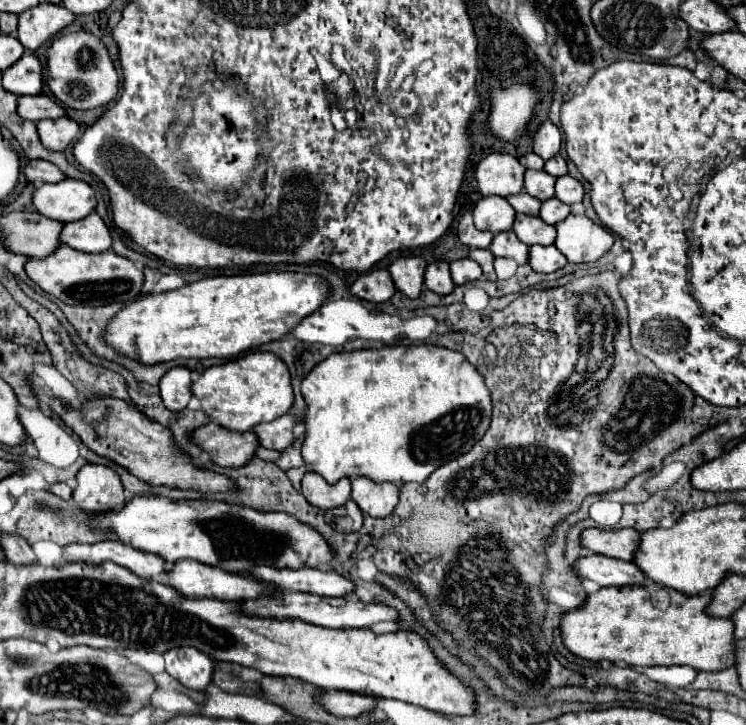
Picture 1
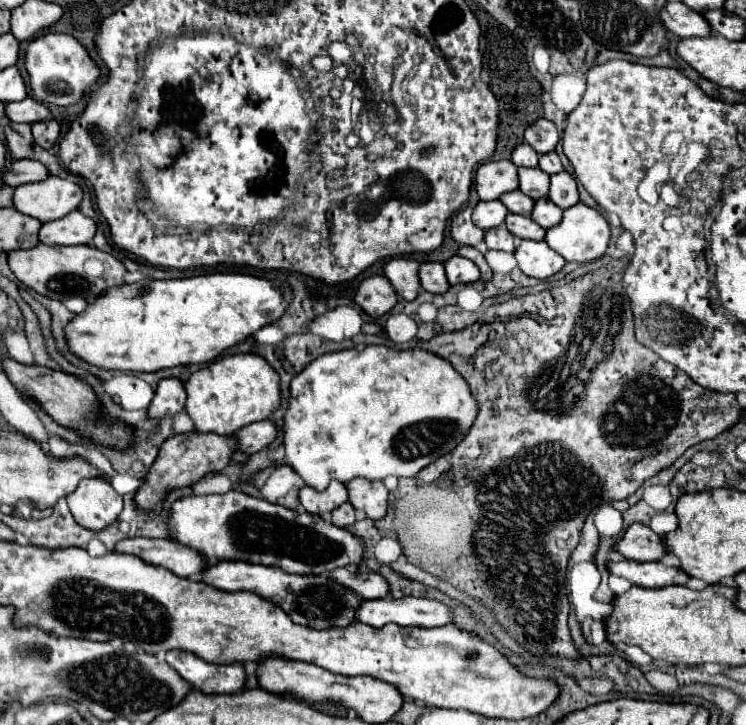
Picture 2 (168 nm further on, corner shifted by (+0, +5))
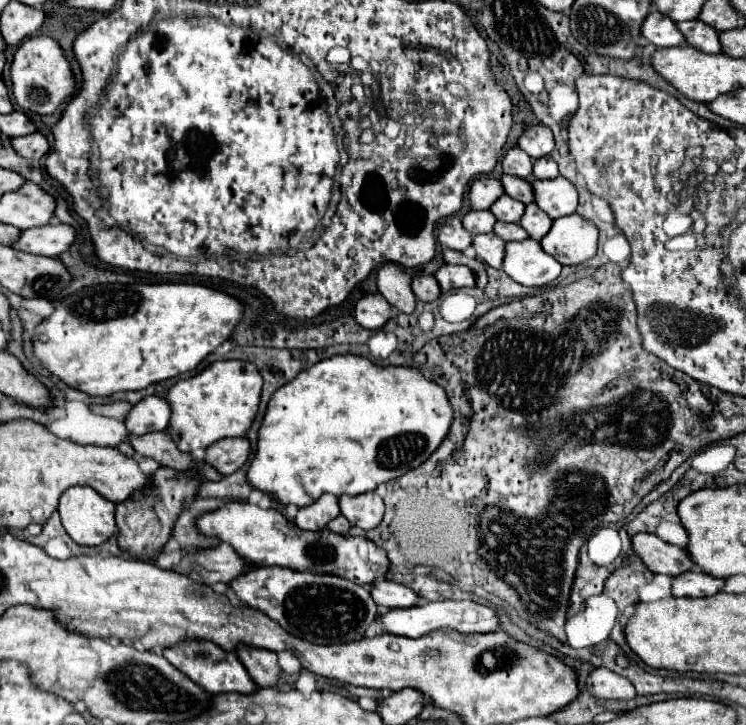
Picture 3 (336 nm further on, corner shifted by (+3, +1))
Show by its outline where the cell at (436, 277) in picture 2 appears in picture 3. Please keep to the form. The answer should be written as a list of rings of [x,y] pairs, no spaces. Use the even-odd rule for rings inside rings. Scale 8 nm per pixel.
[[[425,274],[415,276],[411,286],[413,286],[415,296],[419,300],[423,300],[423,302],[433,302],[433,300],[437,300],[441,296],[441,288],[439,288],[439,284],[437,284],[437,280],[433,276],[425,276]]]

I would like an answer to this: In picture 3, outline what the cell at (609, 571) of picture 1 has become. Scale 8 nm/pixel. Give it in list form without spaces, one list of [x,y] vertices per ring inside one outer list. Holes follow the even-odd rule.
[[[687,570],[671,578],[673,596],[711,596],[711,594],[717,594],[721,586],[723,586],[723,580],[717,580],[697,570]]]

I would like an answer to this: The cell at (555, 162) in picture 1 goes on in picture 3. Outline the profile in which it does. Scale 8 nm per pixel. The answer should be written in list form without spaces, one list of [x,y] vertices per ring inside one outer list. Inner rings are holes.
[[[543,156],[543,158],[535,160],[533,162],[533,176],[535,178],[555,178],[555,176],[559,176],[555,160],[551,156]]]

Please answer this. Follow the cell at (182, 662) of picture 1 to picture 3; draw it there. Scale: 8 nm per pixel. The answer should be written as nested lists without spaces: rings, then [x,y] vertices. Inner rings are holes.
[[[193,640],[193,642],[183,642],[171,648],[163,650],[163,656],[187,678],[191,678],[195,684],[199,684],[203,690],[209,694],[219,694],[219,692],[239,692],[239,694],[253,694],[257,690],[255,682],[247,674],[245,666],[237,658],[235,652],[225,652],[219,646],[205,642],[205,640]]]

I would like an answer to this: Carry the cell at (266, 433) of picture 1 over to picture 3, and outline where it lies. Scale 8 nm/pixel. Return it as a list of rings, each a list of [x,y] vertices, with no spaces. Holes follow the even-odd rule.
[[[247,436],[239,438],[223,438],[207,448],[205,462],[215,466],[221,474],[233,474],[239,470],[251,454],[251,444]]]

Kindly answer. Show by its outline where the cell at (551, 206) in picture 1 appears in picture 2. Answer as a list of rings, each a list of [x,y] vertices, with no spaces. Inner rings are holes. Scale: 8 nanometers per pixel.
[[[540,198],[536,200],[534,204],[534,210],[532,210],[532,220],[542,226],[544,230],[552,228],[554,224],[558,224],[562,218],[562,210],[558,206],[554,206],[554,202],[550,202],[548,198]]]

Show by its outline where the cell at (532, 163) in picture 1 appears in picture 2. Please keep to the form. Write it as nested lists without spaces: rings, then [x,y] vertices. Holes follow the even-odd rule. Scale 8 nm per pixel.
[[[520,144],[514,148],[512,152],[512,162],[516,166],[528,166],[528,168],[536,168],[538,166],[538,154],[532,146],[528,144]]]

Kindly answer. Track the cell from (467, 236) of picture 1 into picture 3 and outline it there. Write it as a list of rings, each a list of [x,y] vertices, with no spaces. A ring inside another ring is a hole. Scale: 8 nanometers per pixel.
[[[459,216],[445,218],[437,230],[437,238],[443,246],[447,246],[451,250],[459,250],[459,252],[463,252],[473,242],[473,236],[463,228]]]

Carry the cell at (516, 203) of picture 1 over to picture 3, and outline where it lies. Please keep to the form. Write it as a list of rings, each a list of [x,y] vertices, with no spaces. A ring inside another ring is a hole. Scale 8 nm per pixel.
[[[503,194],[491,208],[489,208],[497,220],[503,220],[503,222],[519,222],[523,212],[525,212],[525,206],[521,202],[517,202],[515,198]]]

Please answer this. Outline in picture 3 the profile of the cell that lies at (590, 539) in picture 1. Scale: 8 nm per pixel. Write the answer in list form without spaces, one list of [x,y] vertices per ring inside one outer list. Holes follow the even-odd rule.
[[[639,532],[631,538],[631,542],[633,542],[633,550],[641,558],[641,562],[655,574],[675,576],[693,566],[683,548],[667,544],[667,542],[659,540],[655,534]]]

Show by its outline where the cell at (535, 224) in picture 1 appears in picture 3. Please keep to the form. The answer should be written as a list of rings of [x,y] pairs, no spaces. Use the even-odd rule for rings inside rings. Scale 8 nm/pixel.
[[[497,222],[495,224],[495,234],[499,238],[503,238],[505,242],[509,242],[509,240],[527,240],[529,238],[529,234],[523,230],[523,226],[509,224],[509,222]]]

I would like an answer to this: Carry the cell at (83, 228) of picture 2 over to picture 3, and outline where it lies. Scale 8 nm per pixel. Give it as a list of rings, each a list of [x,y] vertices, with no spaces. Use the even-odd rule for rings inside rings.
[[[55,222],[41,228],[25,230],[19,242],[15,242],[15,248],[39,256],[61,256],[71,248],[75,240],[77,240],[77,230],[73,226]]]

